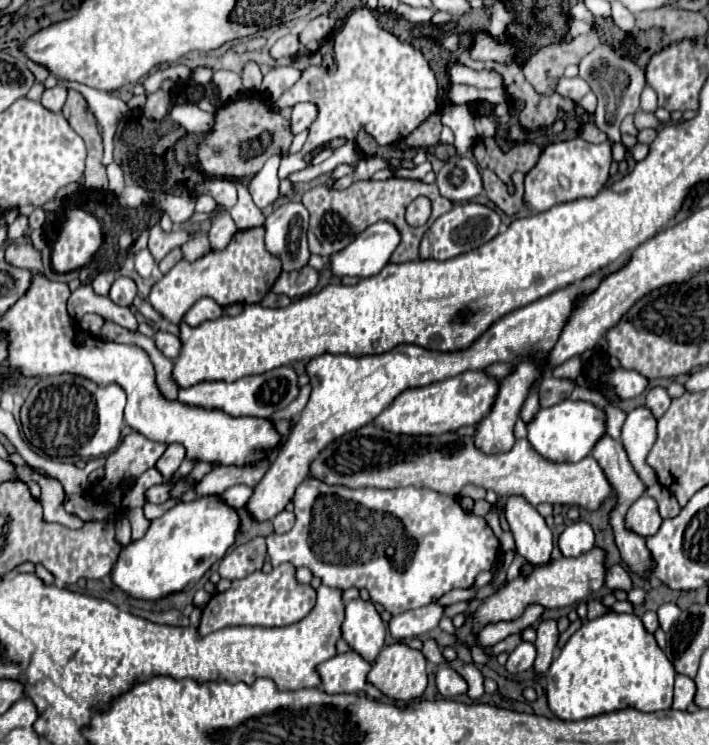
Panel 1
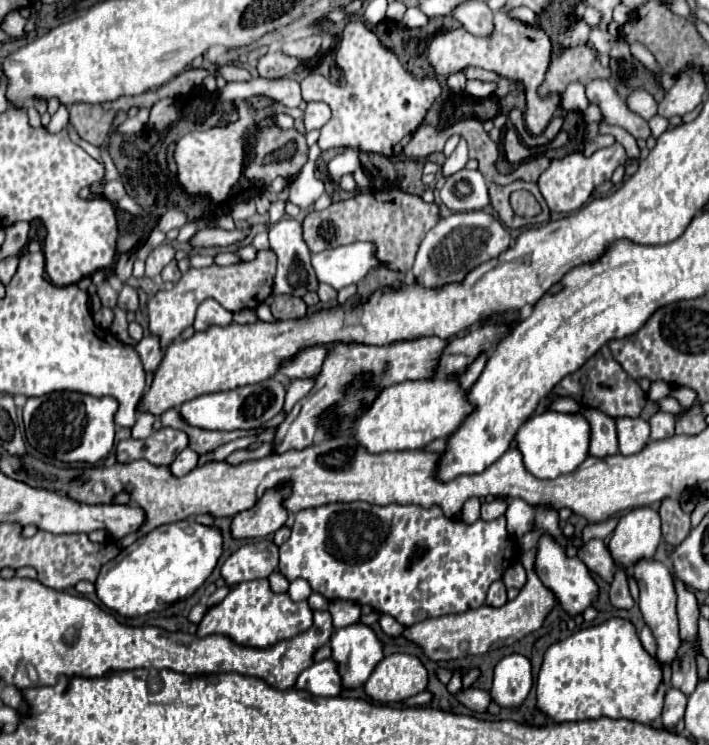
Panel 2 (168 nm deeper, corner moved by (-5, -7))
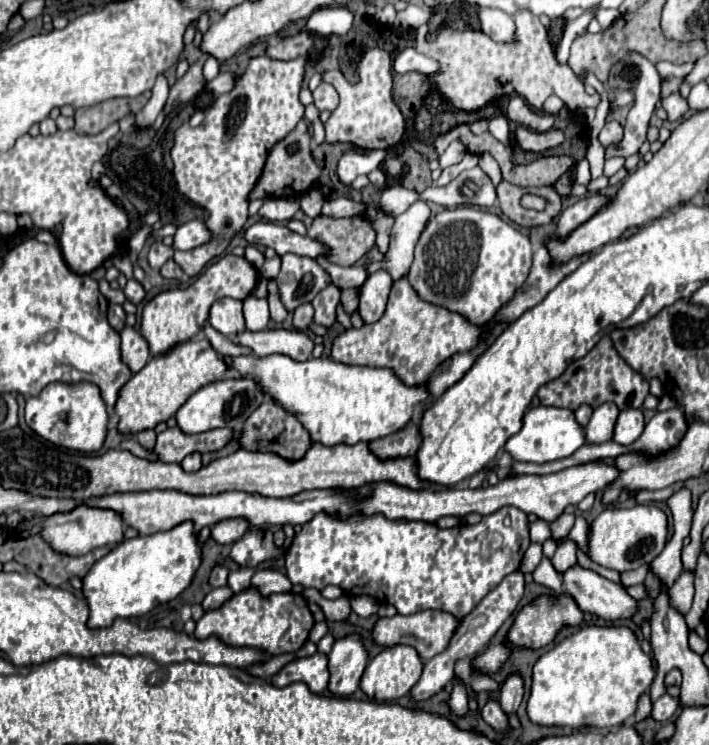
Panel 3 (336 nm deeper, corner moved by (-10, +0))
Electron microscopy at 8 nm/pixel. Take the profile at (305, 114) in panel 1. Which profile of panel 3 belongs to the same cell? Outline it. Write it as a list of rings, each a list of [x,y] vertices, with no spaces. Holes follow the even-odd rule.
[[[322,82],[316,90],[314,90],[314,106],[318,110],[328,110],[328,112],[334,112],[334,108],[338,108],[338,94],[336,90]]]

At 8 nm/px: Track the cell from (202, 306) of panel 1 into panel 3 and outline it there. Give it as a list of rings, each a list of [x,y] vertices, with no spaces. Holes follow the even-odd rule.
[[[220,298],[212,304],[208,322],[218,332],[230,336],[244,330],[244,318],[242,318],[242,302],[234,298]]]

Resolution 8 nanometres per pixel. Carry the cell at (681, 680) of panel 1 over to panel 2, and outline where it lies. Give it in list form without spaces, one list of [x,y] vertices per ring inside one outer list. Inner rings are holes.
[[[669,689],[667,695],[665,695],[665,703],[663,703],[663,713],[661,713],[661,723],[665,727],[671,727],[671,725],[677,725],[681,719],[683,719],[683,713],[685,713],[685,703],[687,703],[687,697],[677,691],[677,689]]]

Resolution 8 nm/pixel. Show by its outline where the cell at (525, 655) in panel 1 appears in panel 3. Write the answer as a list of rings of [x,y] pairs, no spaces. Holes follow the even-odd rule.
[[[512,672],[506,682],[502,684],[502,690],[500,690],[500,706],[506,714],[510,712],[516,712],[520,702],[524,698],[524,680],[522,680],[522,674],[518,672]]]

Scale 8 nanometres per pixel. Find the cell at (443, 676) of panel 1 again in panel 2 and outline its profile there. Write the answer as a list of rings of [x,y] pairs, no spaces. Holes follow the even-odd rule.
[[[467,689],[467,691],[461,691],[457,695],[457,699],[469,707],[471,711],[475,713],[485,713],[489,703],[491,703],[491,695],[487,691],[481,691],[481,689]]]

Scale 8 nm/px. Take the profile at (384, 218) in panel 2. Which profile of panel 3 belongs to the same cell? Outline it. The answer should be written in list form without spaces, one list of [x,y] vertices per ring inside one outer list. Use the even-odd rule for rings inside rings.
[[[316,216],[308,236],[320,240],[330,250],[328,260],[340,266],[354,266],[366,258],[376,244],[376,230],[368,218]]]

